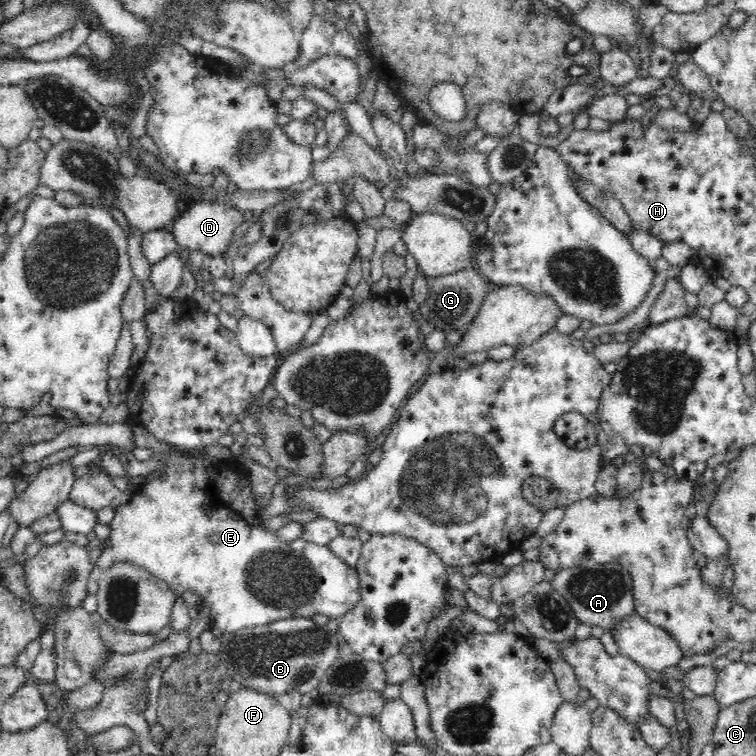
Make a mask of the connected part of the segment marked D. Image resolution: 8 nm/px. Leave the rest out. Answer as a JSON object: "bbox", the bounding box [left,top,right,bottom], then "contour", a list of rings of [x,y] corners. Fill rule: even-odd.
{"bbox":[167,201,248,256],"contour":[[[196,201],[175,218],[167,229],[173,234],[180,250],[188,248],[192,252],[200,250],[206,256],[217,255],[222,254],[223,250],[230,246],[232,231],[246,218],[248,215],[230,204]]]}

